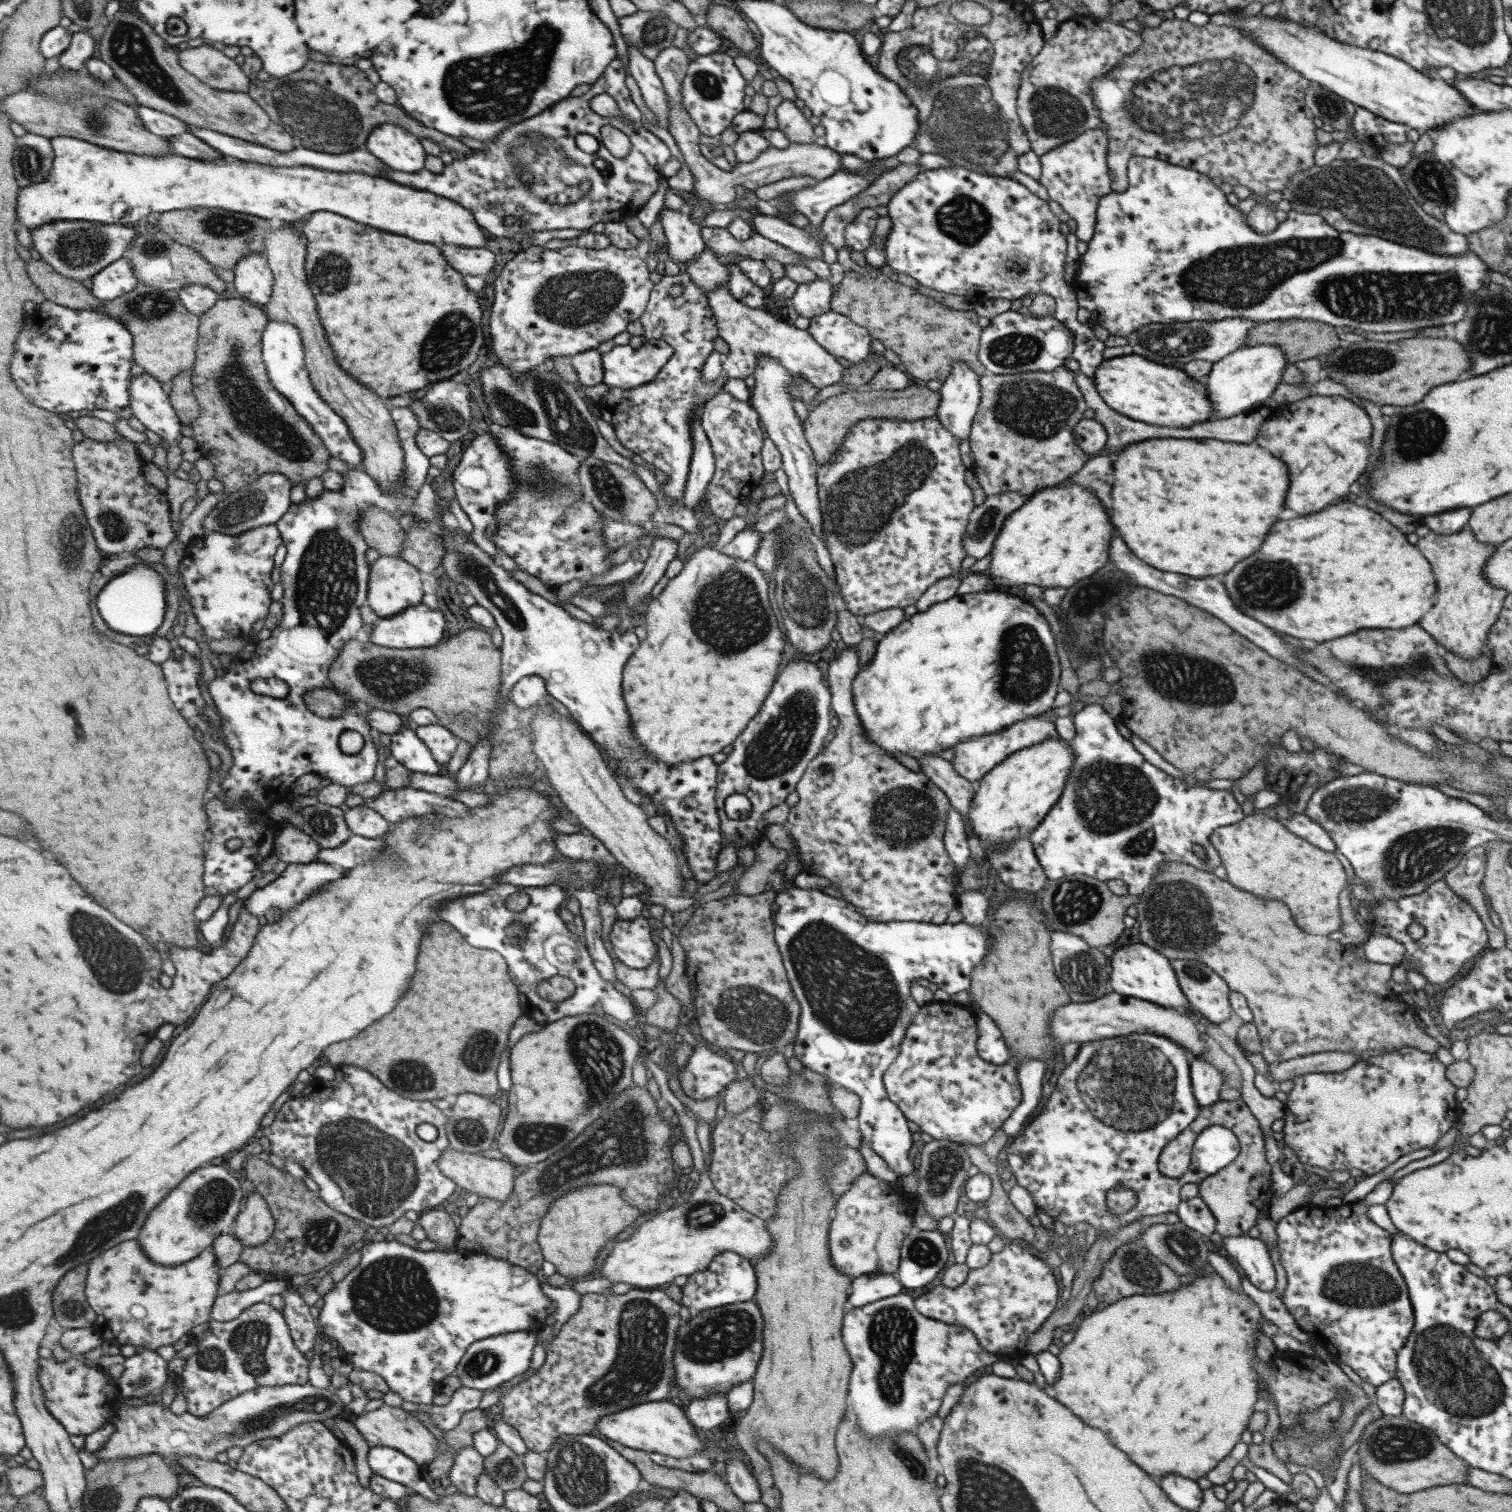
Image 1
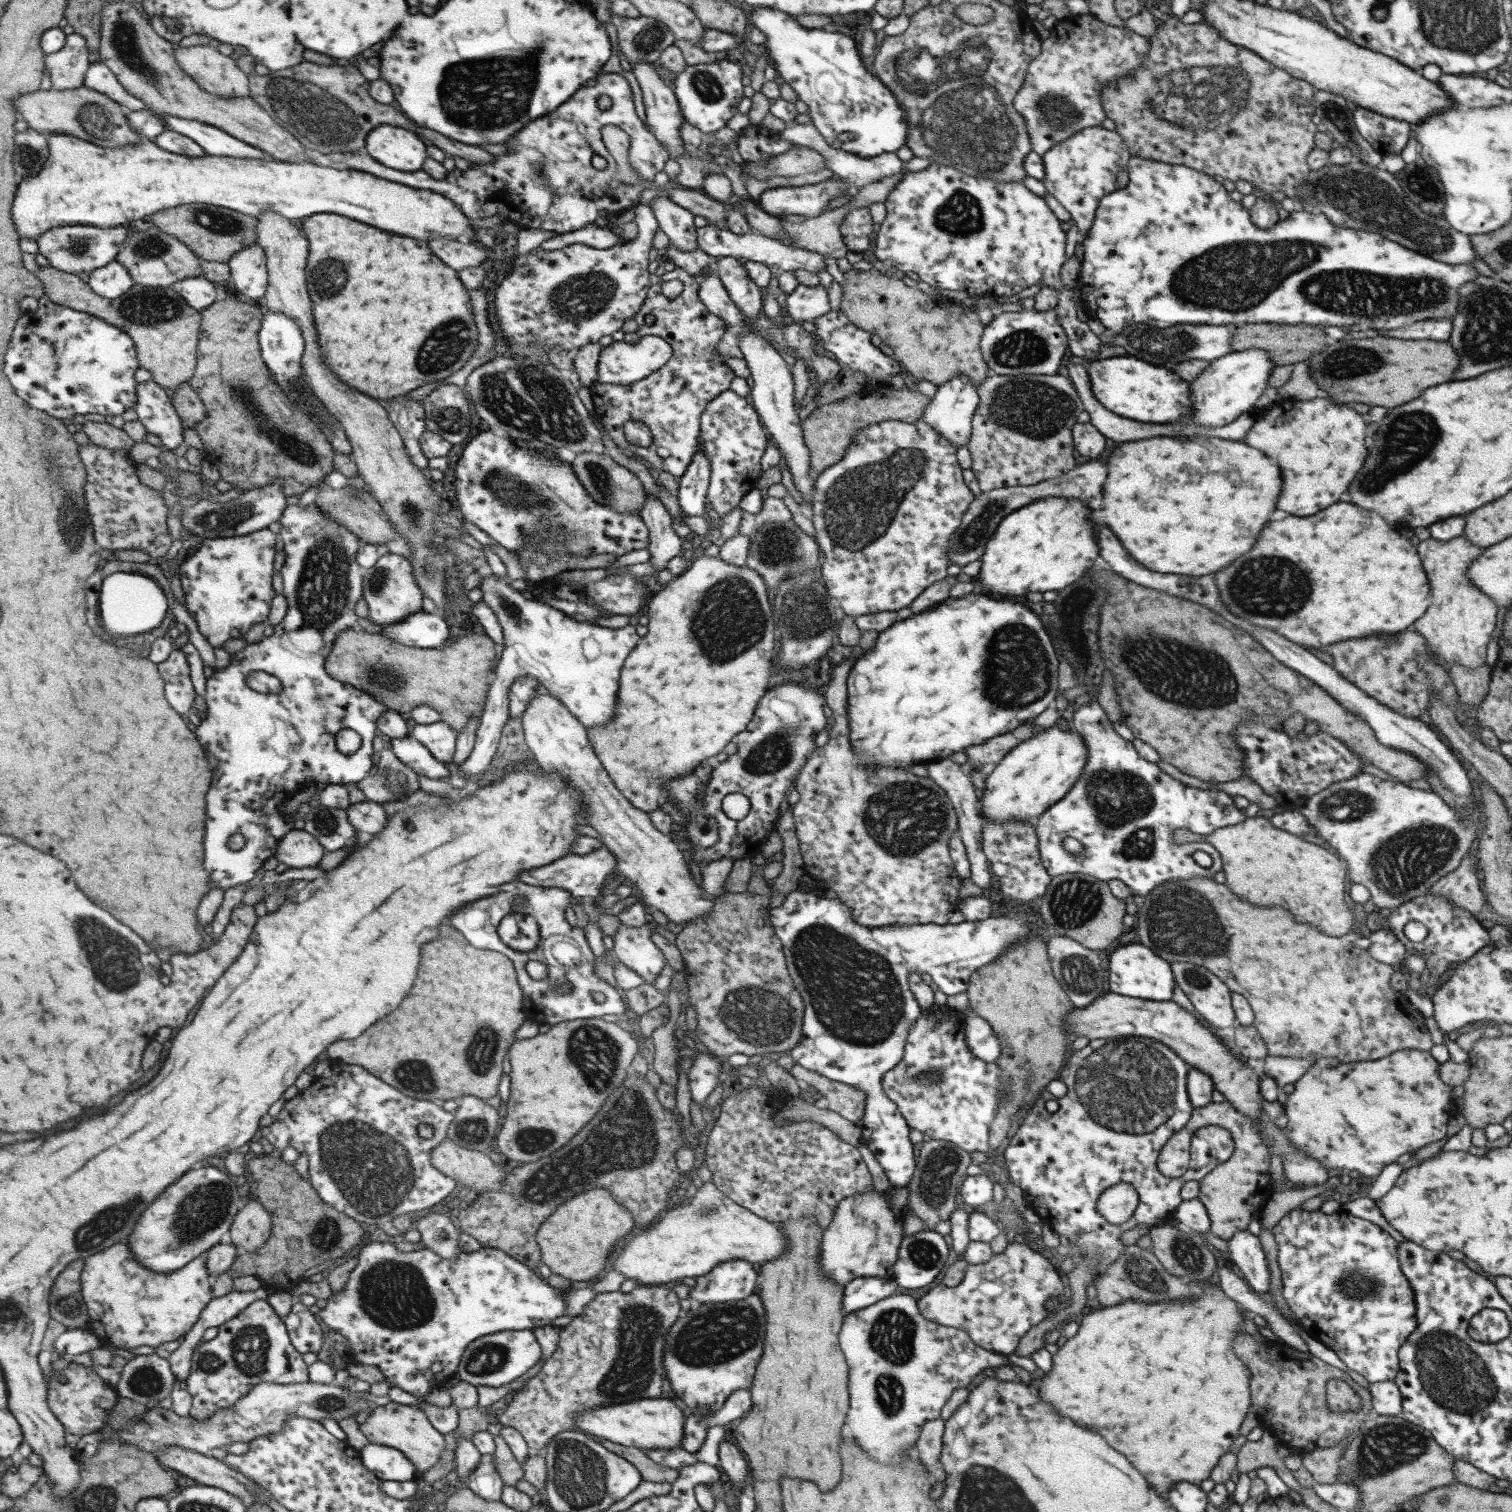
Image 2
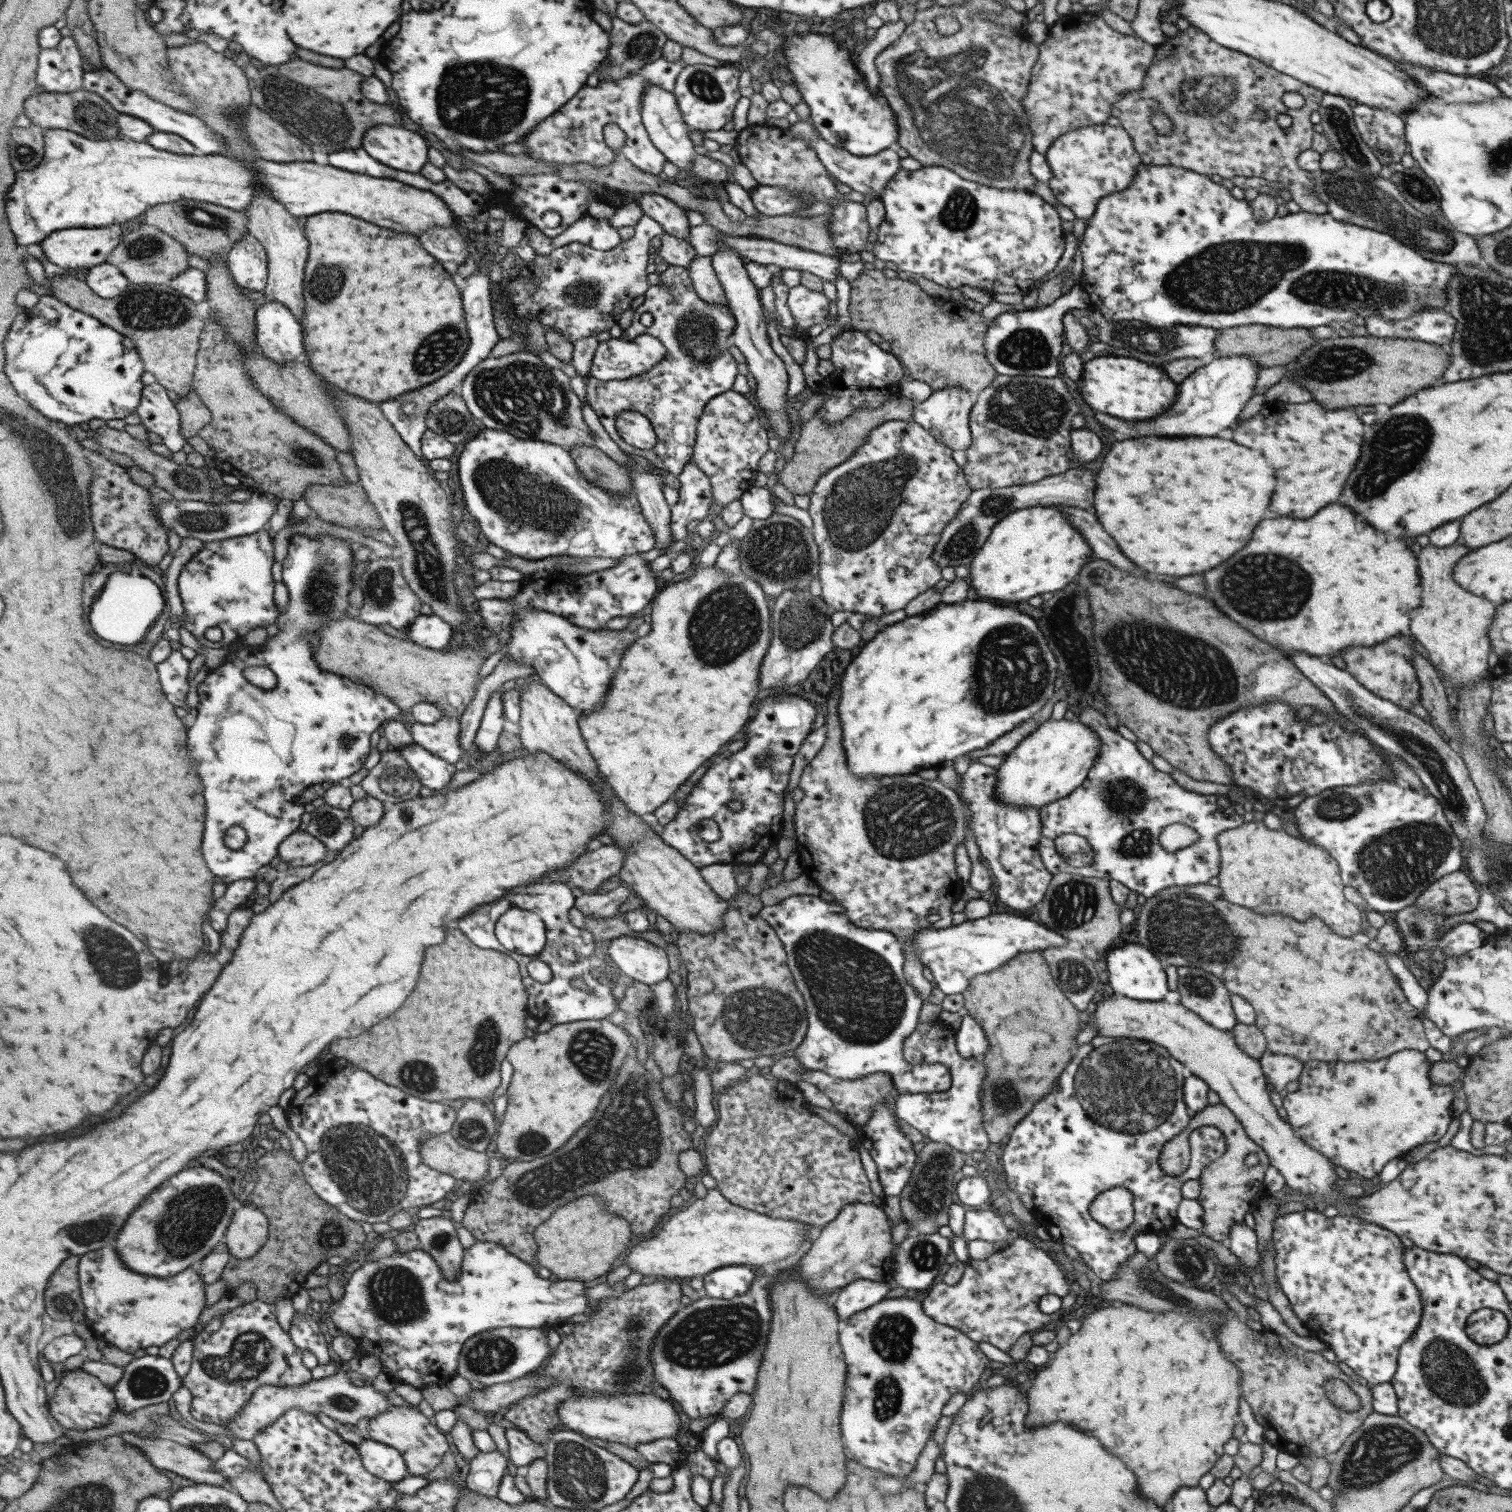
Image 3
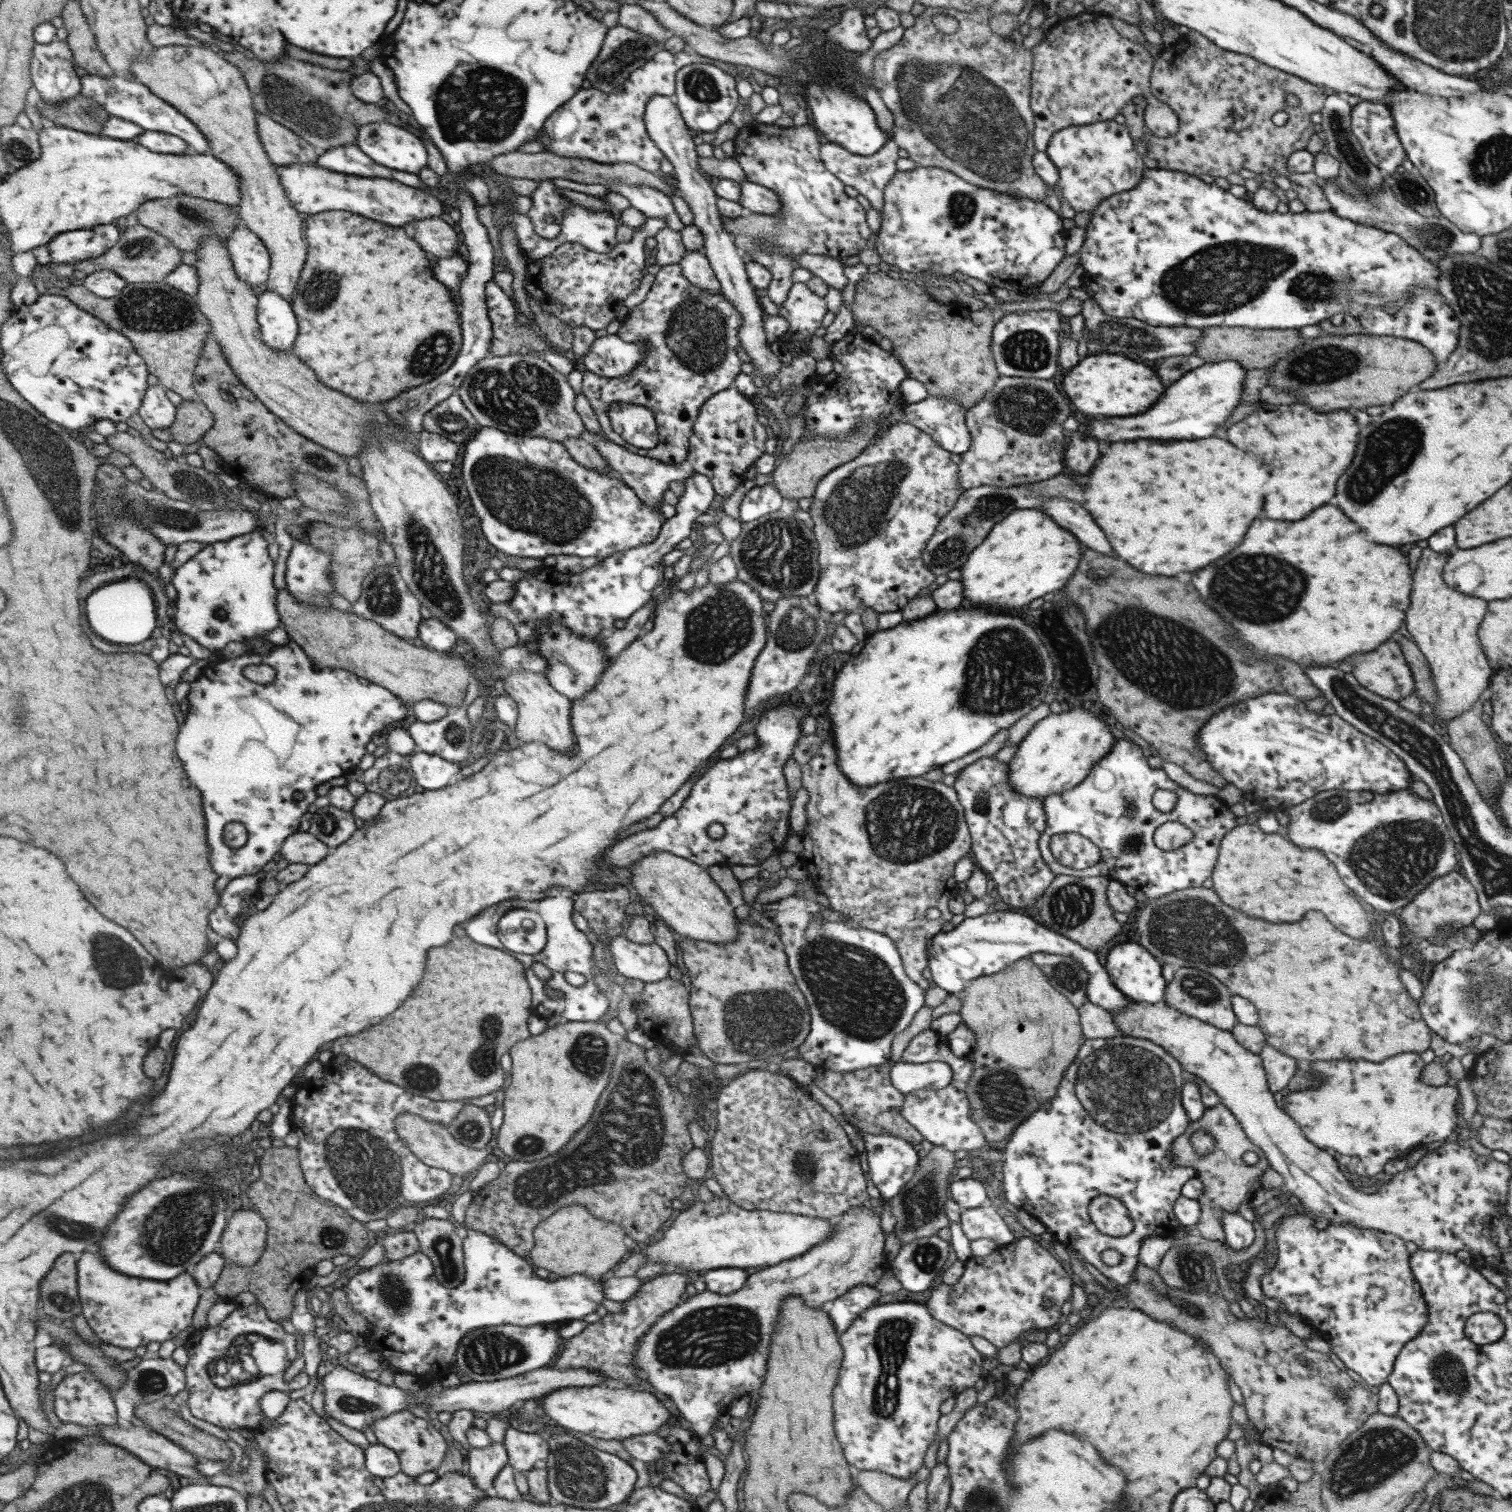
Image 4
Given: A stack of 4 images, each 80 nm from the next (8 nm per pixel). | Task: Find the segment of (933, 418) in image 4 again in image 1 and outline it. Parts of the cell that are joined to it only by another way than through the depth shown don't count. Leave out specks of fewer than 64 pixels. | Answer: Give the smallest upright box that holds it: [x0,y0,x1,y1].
[931,361,979,441]

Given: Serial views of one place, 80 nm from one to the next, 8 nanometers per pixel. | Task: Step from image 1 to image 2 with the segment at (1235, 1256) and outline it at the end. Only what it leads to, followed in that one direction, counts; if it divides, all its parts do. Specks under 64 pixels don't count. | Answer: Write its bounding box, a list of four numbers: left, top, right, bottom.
[1226,1229,1270,1294]

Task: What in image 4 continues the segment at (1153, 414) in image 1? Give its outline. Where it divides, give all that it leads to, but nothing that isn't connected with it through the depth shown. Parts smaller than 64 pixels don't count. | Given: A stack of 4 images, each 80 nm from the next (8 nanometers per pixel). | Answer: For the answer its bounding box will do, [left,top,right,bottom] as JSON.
[1056,354,1163,416]

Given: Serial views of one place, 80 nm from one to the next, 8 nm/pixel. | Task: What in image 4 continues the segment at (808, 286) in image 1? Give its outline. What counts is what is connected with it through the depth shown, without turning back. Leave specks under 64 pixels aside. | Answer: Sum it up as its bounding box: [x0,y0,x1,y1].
[776,282,828,344]

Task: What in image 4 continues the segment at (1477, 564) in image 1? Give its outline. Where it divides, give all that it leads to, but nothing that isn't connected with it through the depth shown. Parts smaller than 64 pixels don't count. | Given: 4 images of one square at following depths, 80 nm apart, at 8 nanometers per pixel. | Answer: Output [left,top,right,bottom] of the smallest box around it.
[1405,548,1493,721]

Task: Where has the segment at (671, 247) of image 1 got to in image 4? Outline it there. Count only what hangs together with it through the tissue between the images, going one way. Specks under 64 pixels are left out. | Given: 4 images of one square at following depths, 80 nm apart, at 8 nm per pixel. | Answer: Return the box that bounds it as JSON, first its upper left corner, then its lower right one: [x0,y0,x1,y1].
[605,181,684,233]

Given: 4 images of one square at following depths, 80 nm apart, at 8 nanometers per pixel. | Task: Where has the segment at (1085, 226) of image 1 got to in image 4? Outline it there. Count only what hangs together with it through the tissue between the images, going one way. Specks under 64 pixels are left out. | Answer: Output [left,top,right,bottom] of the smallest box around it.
[1044,119,1145,213]

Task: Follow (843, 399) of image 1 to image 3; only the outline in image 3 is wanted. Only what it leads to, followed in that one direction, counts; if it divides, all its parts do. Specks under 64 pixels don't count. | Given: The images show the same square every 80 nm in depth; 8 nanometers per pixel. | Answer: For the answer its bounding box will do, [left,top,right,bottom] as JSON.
[779,395,917,494]

